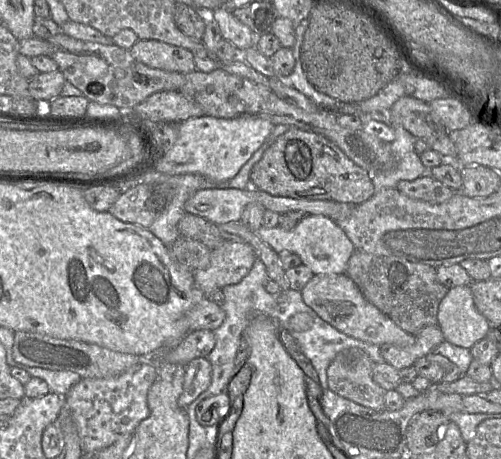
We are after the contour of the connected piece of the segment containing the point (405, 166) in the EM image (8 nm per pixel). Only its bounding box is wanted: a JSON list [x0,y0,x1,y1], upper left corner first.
[371,119,428,188]

